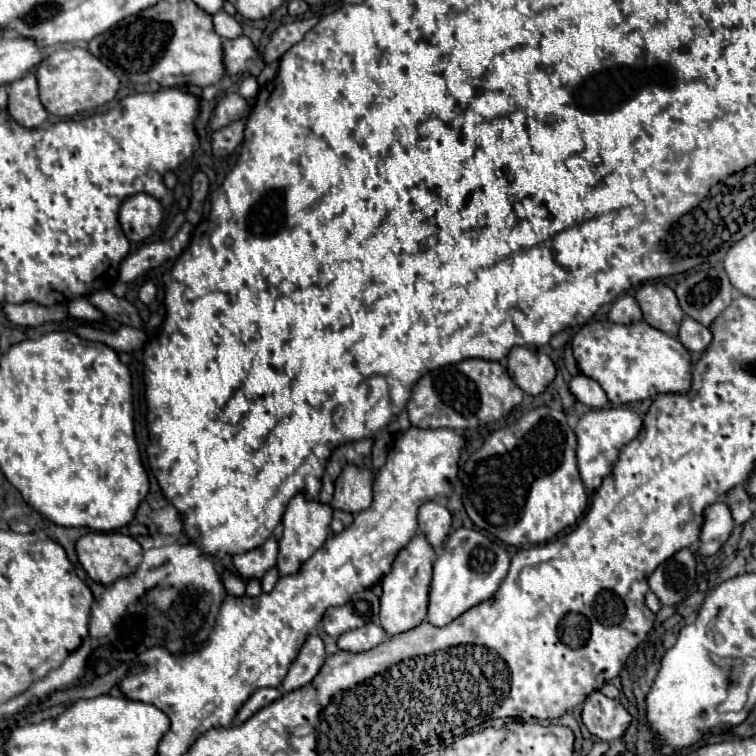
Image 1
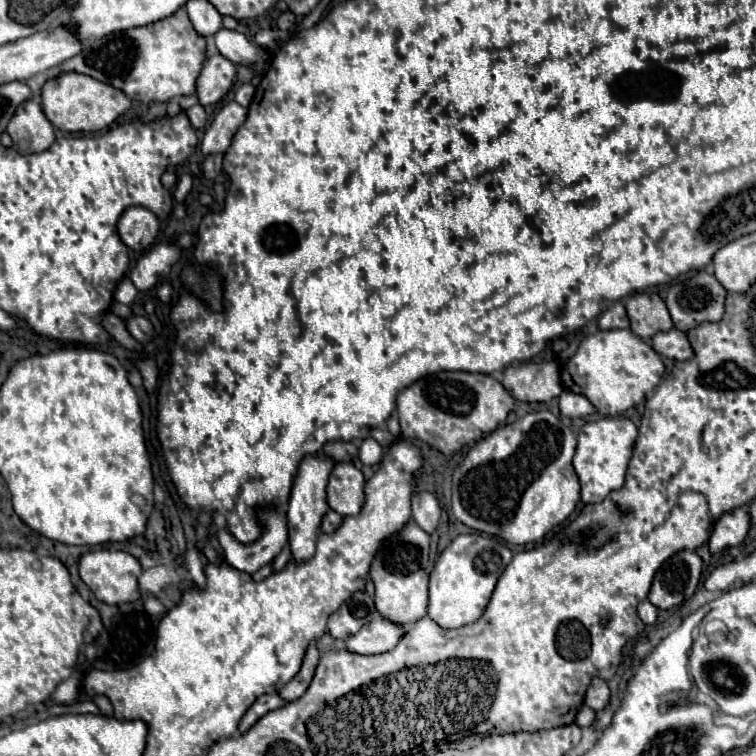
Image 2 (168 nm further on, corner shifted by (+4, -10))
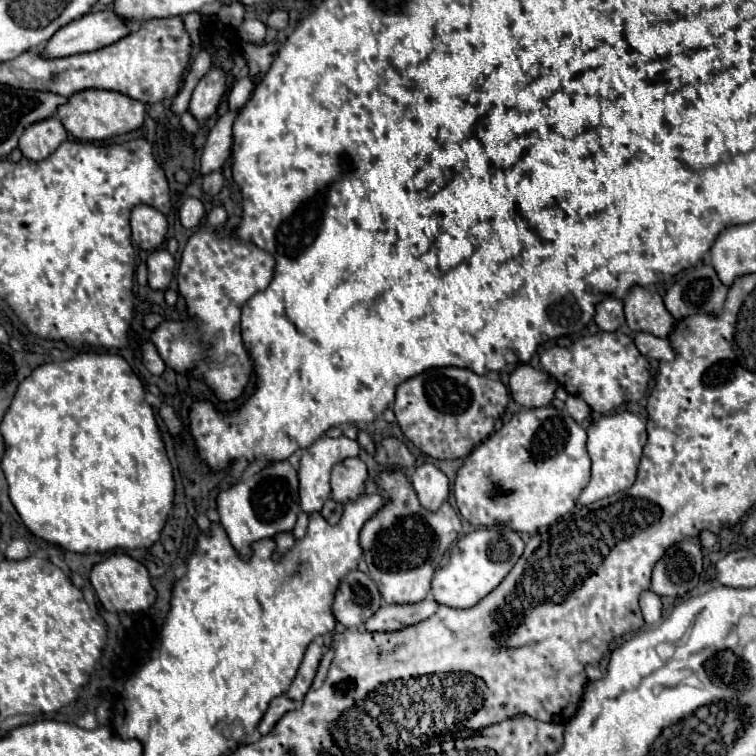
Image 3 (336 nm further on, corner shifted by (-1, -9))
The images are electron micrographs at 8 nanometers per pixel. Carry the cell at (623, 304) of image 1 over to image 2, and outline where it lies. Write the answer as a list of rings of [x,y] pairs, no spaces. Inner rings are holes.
[[[616,302],[612,304],[608,310],[604,310],[598,318],[598,326],[602,330],[612,330],[612,328],[630,328],[630,320],[628,320],[628,314],[626,314],[626,308]]]

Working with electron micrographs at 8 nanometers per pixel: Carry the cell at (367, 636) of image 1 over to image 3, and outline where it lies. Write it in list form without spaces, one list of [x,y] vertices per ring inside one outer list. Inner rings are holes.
[[[429,595],[419,603],[405,603],[405,605],[383,605],[371,619],[367,621],[367,631],[397,631],[411,623],[419,623],[431,617],[437,611],[439,603]]]

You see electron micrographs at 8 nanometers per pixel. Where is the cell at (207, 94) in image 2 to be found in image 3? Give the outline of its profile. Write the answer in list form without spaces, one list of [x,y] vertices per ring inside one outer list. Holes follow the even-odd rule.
[[[212,67],[209,73],[201,77],[197,83],[189,101],[189,113],[197,121],[211,117],[216,113],[226,92],[226,74],[221,69]]]

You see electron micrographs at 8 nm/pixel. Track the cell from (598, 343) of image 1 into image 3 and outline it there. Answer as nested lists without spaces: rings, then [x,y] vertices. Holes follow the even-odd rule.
[[[621,331],[595,333],[581,337],[569,347],[551,347],[539,355],[541,367],[565,387],[567,393],[579,395],[593,411],[609,413],[621,403],[639,401],[647,393],[649,363],[637,351],[633,339]]]

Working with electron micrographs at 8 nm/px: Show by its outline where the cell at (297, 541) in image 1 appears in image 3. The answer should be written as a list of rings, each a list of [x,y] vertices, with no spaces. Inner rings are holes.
[[[323,435],[303,451],[303,457],[301,457],[301,463],[299,463],[299,497],[301,497],[301,509],[305,513],[321,511],[323,503],[331,497],[331,487],[329,487],[331,467],[335,463],[347,459],[347,457],[357,457],[359,451],[361,451],[361,445],[355,439],[349,439],[345,435],[341,435],[337,439]]]

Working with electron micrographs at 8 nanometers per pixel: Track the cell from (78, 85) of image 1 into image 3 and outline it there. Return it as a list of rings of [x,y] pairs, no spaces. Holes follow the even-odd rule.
[[[87,89],[75,93],[63,107],[59,107],[57,117],[63,123],[63,127],[79,141],[103,141],[115,135],[137,131],[145,119],[145,103],[135,101],[117,91]]]

